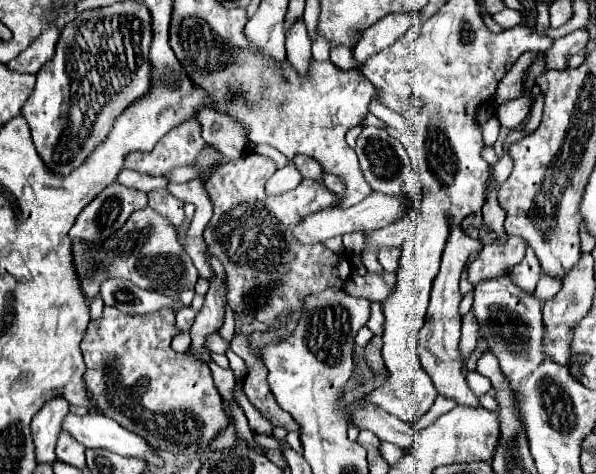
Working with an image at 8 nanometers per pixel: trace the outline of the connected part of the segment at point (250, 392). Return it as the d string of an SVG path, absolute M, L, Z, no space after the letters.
M239 334L231 340L231 350L241 356L245 360L247 366L247 376L243 382L243 390L245 396L249 398L249 402L273 424L273 426L283 426L287 430L299 430L297 422L285 412L281 410L281 406L275 402L275 396L269 392L267 386L267 372L265 372L265 364L261 360L257 360L247 346L247 336Z

